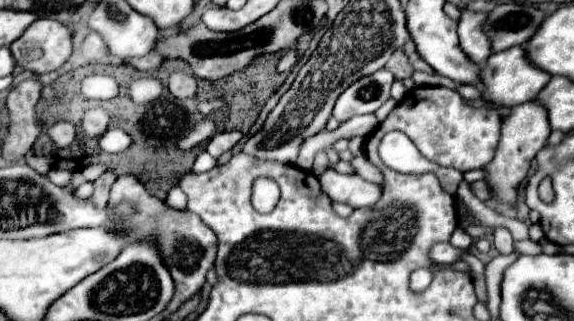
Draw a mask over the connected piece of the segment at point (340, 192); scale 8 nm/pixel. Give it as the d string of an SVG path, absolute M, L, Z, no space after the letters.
M327 170L323 178L319 176L319 182L323 182L321 188L333 202L343 202L353 208L375 206L375 202L383 196L379 184L367 182L357 174L339 174L335 170Z

